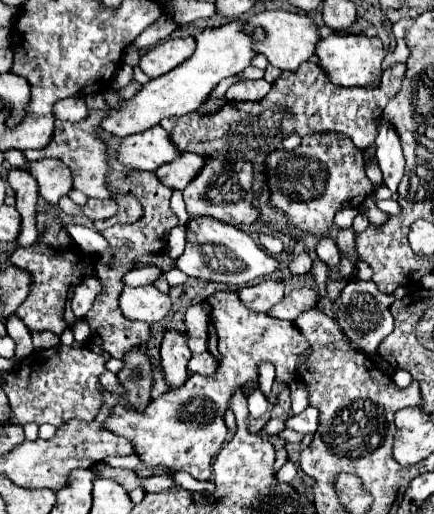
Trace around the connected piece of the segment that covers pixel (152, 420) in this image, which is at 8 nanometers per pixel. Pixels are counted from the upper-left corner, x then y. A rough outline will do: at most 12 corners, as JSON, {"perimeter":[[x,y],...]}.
{"perimeter":[[210,295],[210,377],[116,405],[104,429],[142,467],[212,475],[232,391],[296,377],[308,341],[292,321]]}

